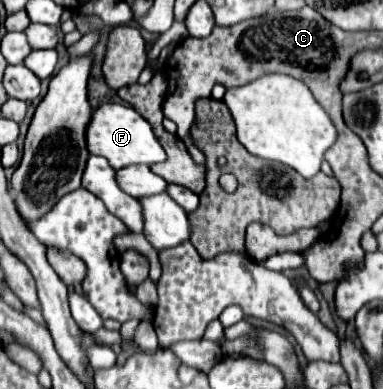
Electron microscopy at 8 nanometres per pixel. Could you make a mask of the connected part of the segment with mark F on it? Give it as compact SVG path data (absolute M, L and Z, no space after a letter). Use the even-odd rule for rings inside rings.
M113 102L101 104L93 112L91 122L87 126L87 148L91 154L107 158L115 170L131 166L131 164L153 166L157 162L165 162L165 156L167 156L163 146L157 142L157 138L151 130L151 124L139 112L135 112L131 106L113 104Z

